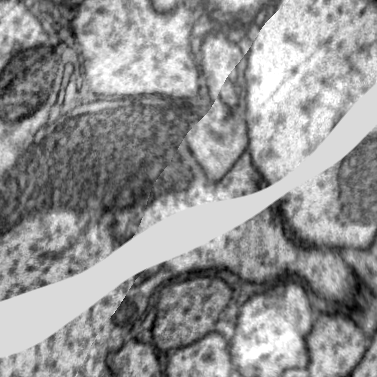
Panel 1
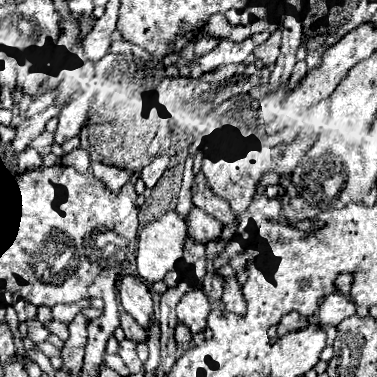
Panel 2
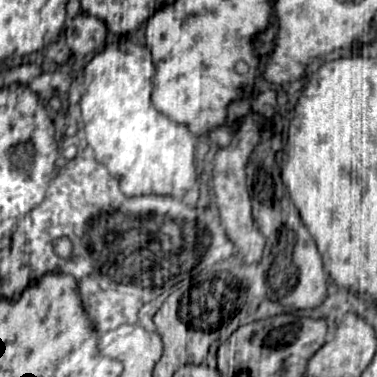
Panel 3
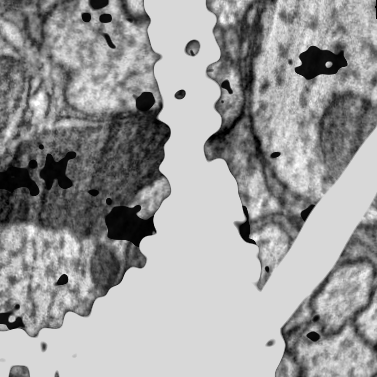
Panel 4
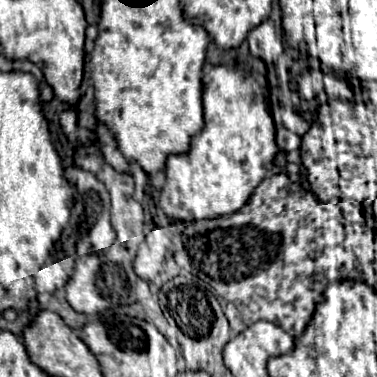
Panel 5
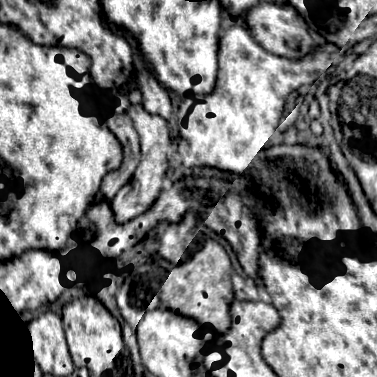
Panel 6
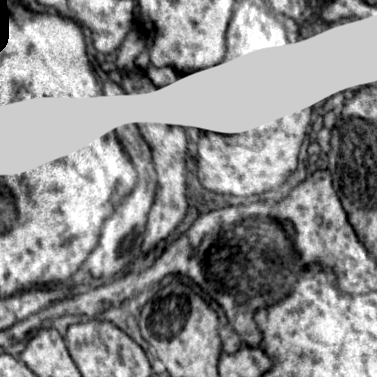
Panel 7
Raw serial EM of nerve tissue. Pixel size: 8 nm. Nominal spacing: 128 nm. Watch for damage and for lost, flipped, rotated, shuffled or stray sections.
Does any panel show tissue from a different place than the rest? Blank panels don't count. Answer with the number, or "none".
2

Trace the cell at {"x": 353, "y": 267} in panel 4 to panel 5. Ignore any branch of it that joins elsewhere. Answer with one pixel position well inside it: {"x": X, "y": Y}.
{"x": 52, "y": 346}

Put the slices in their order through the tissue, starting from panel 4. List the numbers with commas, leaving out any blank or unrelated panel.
4, 1, 6, 7, 3, 5

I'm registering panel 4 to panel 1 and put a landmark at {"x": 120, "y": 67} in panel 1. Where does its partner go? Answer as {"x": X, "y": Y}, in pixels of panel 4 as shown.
{"x": 94, "y": 88}

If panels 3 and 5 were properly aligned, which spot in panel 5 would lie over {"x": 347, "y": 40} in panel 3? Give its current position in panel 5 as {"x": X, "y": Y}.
{"x": 23, "y": 40}

